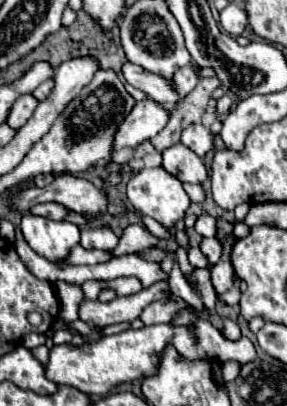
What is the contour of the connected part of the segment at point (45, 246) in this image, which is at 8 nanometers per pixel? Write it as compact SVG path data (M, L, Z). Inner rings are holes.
M34 214L22 216L22 234L30 248L46 260L60 264L80 242L80 230L70 222L54 222Z

